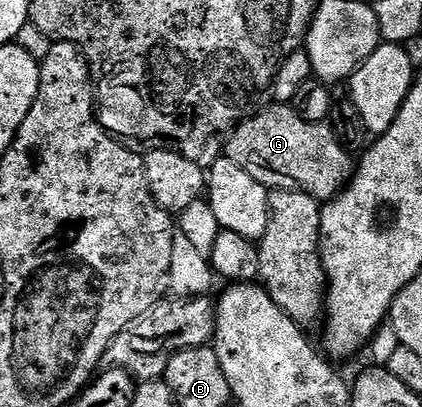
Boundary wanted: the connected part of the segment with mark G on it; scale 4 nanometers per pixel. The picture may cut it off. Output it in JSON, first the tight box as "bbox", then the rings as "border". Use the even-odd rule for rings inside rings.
{"bbox":[224,104,356,204],"border":[[[270,104],[230,131],[224,154],[232,160],[232,164],[240,164],[240,168],[244,168],[252,180],[264,184],[270,190],[299,190],[320,204],[325,204],[344,189],[356,169],[355,159],[350,159],[349,152],[342,145],[343,139],[326,122],[304,120],[290,104]]]}

